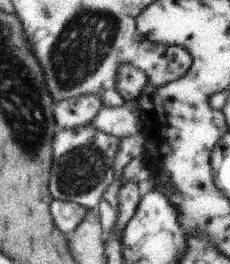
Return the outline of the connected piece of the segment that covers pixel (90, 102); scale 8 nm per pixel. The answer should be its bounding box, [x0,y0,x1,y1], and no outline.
[54,95,103,130]

